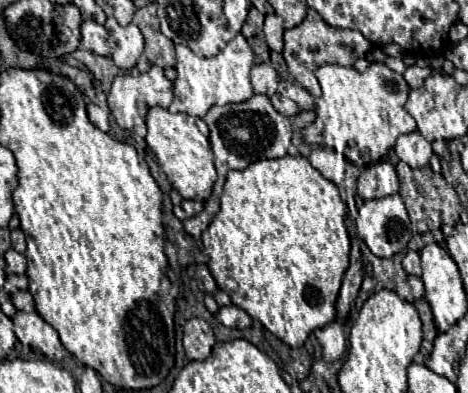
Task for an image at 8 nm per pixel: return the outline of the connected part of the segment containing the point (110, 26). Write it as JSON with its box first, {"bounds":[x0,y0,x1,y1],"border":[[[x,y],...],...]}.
{"bounds":[105,18,143,70],"border":[[[107,18],[105,28],[111,32],[111,38],[115,40],[115,48],[113,48],[113,62],[121,68],[121,70],[131,70],[139,56],[143,54],[143,34],[135,24],[129,26],[119,26],[113,18]]]}

